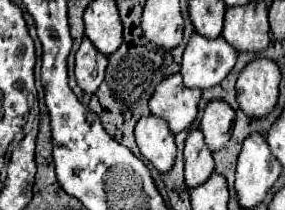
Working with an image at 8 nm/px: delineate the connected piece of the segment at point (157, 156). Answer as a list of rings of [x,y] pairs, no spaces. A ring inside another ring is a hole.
[[[149,115],[143,117],[135,127],[137,145],[141,155],[153,163],[159,173],[167,173],[175,161],[175,137],[169,133],[165,121]]]

